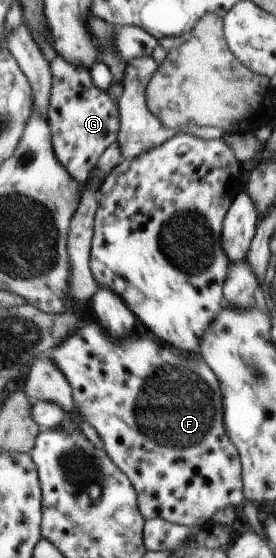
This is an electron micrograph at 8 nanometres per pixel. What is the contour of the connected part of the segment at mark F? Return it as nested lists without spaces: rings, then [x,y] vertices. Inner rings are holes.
[[[89,317],[89,323],[77,328],[59,347],[51,351],[51,359],[57,365],[57,369],[63,371],[67,377],[71,389],[73,389],[73,401],[75,409],[79,409],[83,420],[87,421],[99,434],[103,447],[111,461],[129,478],[135,491],[137,492],[137,505],[145,520],[161,518],[171,523],[194,527],[195,525],[209,524],[211,517],[217,511],[223,511],[227,507],[234,507],[242,510],[247,500],[243,493],[242,465],[237,447],[225,433],[225,423],[223,415],[223,398],[218,377],[211,371],[199,355],[186,355],[176,350],[173,346],[161,343],[157,337],[155,341],[151,337],[145,337],[145,333],[135,334],[123,340],[113,340],[106,334],[97,321]]]

